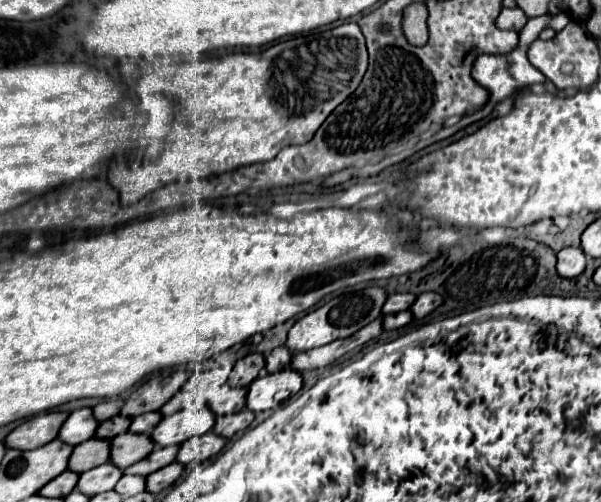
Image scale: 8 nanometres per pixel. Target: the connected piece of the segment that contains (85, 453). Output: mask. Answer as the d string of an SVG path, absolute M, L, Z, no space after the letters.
M92 437L90 441L84 441L82 445L74 447L70 461L68 461L68 469L80 475L108 461L110 461L110 443L106 439Z

